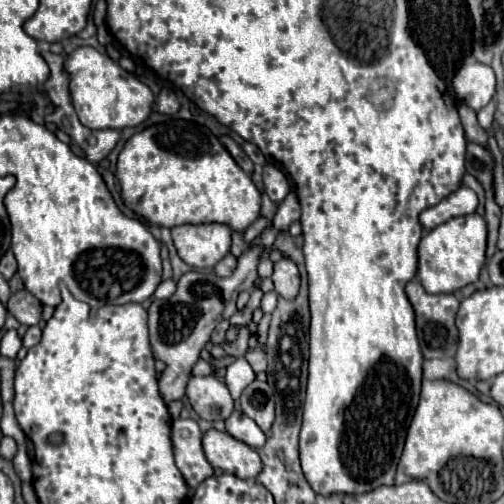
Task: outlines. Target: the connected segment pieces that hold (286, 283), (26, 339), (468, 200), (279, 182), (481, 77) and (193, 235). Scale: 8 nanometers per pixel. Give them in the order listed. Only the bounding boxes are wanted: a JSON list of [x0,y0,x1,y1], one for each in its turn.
[[271,257,299,299],[23,325,41,349],[419,185,477,231],[263,165,291,203],[451,63,495,111],[171,223,231,269]]

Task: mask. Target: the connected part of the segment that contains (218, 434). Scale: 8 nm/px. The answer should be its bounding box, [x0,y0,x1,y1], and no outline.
[203,429,263,479]

